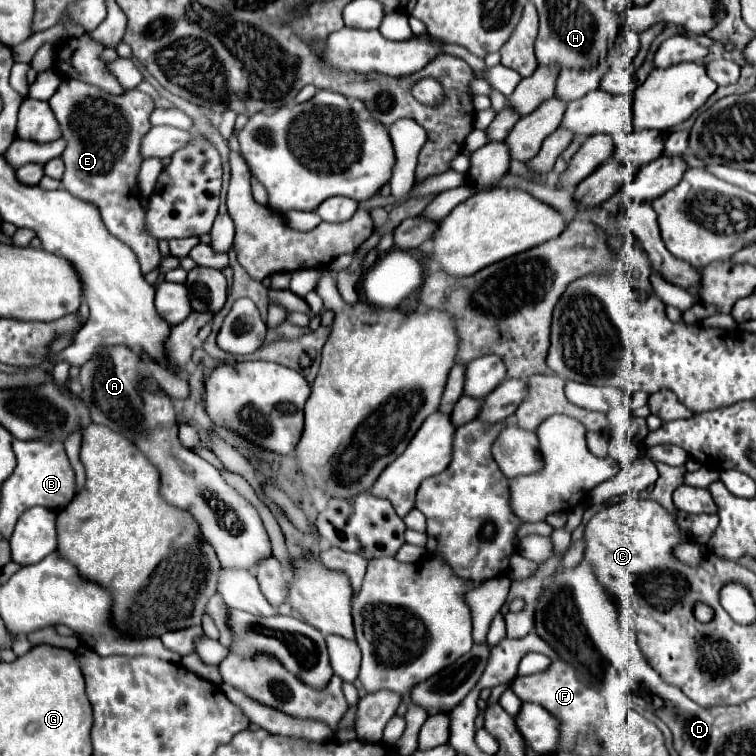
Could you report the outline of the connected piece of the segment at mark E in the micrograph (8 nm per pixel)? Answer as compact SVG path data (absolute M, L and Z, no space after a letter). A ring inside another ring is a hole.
M64 80L48 104L68 142L62 154L66 162L62 186L70 194L94 202L100 208L106 228L136 254L142 274L156 270L162 254L158 250L158 240L144 232L144 210L140 208L136 182L138 166L142 164L142 158L138 158L138 142L142 134L150 130L148 118L154 110L152 98L136 88L122 96L112 96L86 82Z

